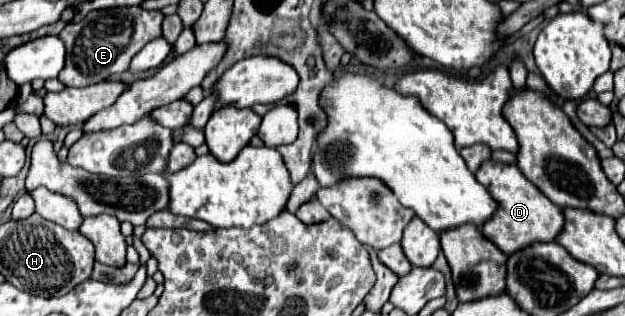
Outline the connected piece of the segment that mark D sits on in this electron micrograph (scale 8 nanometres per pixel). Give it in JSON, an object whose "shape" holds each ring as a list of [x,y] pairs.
{"shape":[[[485,160],[483,168],[475,172],[475,178],[489,190],[489,194],[497,202],[495,214],[491,216],[491,220],[487,220],[487,224],[483,224],[481,230],[493,244],[501,248],[503,254],[511,256],[513,252],[529,246],[535,240],[551,242],[561,232],[563,228],[561,208],[555,206],[547,196],[543,196],[539,188],[535,188],[515,164]]]}

